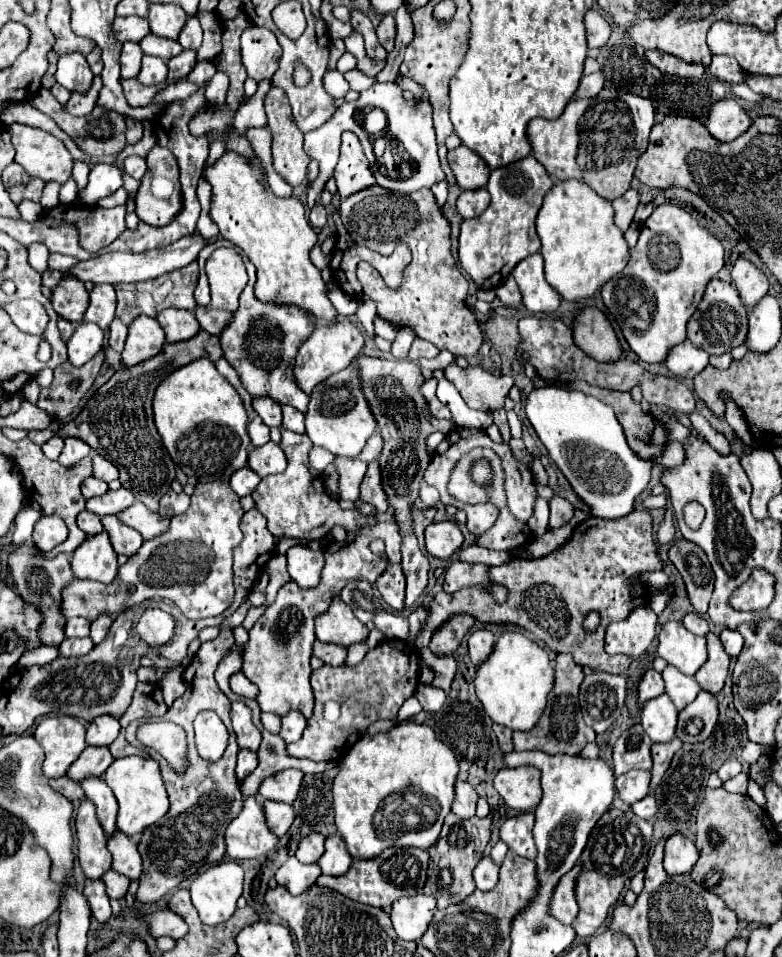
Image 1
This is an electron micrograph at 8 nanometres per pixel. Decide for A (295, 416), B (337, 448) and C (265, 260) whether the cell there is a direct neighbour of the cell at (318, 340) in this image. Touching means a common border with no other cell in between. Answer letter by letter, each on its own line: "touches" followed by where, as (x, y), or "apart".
A: apart
B: touches (328, 377)
C: touches (331, 322)

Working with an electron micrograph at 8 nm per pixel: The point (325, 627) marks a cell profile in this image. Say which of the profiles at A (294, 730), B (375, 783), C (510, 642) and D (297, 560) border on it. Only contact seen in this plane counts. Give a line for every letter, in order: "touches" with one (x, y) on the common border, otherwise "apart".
A: apart
B: apart
C: apart
D: apart

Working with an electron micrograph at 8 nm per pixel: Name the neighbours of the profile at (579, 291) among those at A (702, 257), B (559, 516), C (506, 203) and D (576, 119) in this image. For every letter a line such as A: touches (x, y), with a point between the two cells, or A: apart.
A: touches (619, 271)
B: apart
C: touches (537, 215)
D: touches (588, 185)

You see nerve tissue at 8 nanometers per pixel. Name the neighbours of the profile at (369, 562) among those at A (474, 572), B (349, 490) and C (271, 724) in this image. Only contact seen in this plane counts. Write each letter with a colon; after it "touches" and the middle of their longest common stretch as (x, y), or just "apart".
A: apart
B: apart
C: touches (272, 713)

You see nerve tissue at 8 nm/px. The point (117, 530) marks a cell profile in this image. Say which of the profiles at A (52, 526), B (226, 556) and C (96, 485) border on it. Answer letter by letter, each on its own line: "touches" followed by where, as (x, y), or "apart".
A: apart
B: touches (137, 549)
C: apart

